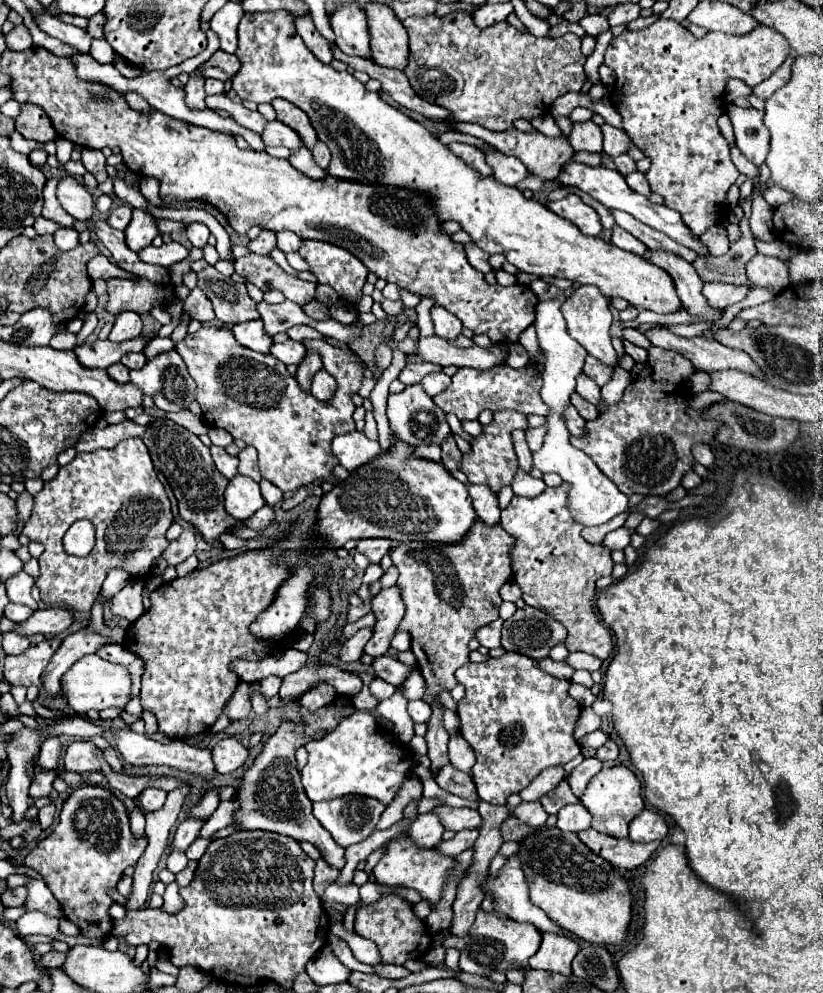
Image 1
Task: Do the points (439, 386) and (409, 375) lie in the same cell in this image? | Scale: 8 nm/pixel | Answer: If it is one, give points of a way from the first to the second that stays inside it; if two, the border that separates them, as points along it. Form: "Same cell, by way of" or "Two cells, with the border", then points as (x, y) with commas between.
Two cells, with the border (420, 383), (421, 379), (424, 378), (424, 376), (427, 376), (428, 374), (433, 374), (437, 371), (442, 371)

